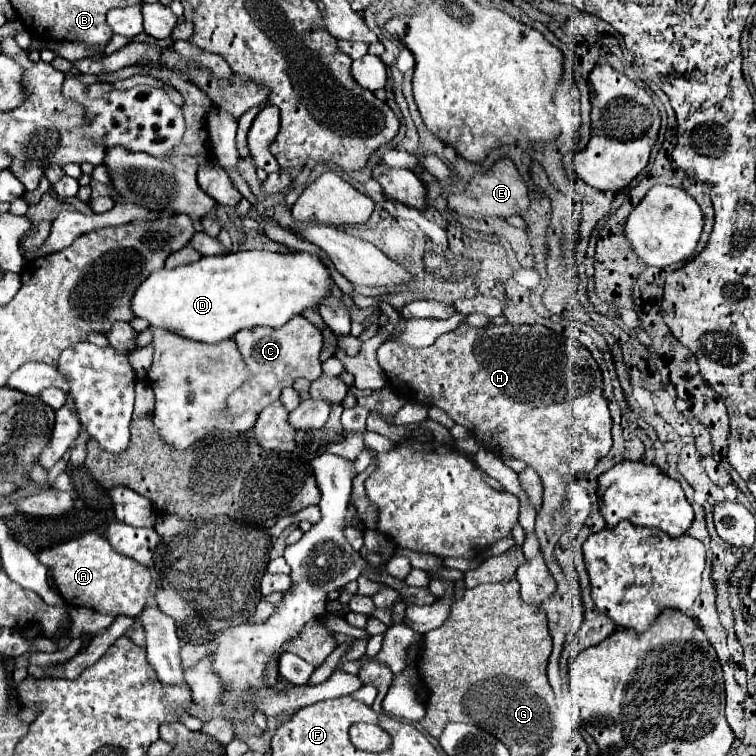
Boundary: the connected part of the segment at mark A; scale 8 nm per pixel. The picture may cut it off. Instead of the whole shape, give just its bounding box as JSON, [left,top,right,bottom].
[38,533,150,615]

